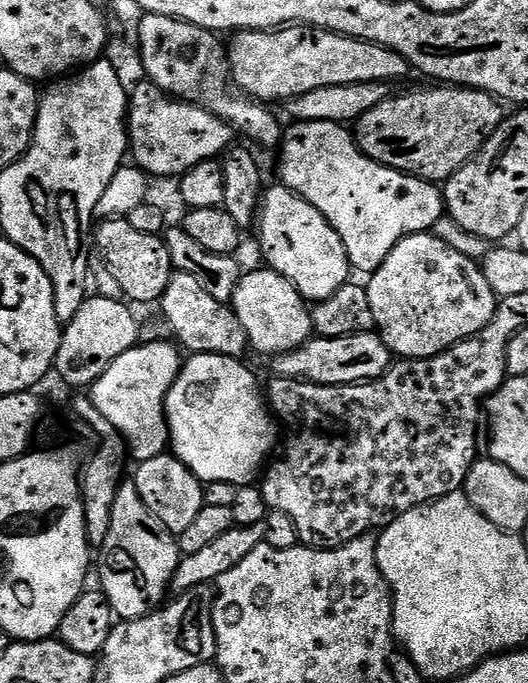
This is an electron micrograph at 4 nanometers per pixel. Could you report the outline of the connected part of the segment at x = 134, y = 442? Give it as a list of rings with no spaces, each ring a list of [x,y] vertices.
[[[160,340],[153,344],[144,343],[137,343],[136,347],[126,350],[126,354],[119,356],[90,386],[94,406],[98,406],[102,418],[120,432],[131,459],[133,456],[136,462],[163,456],[169,451],[164,403],[182,367],[182,352],[175,343],[163,344]]]

